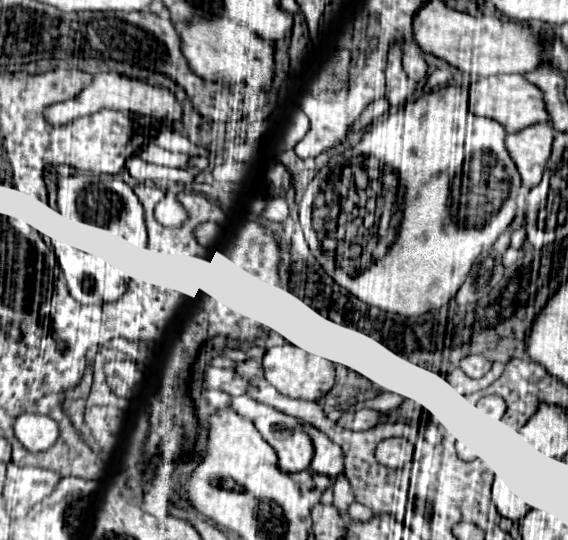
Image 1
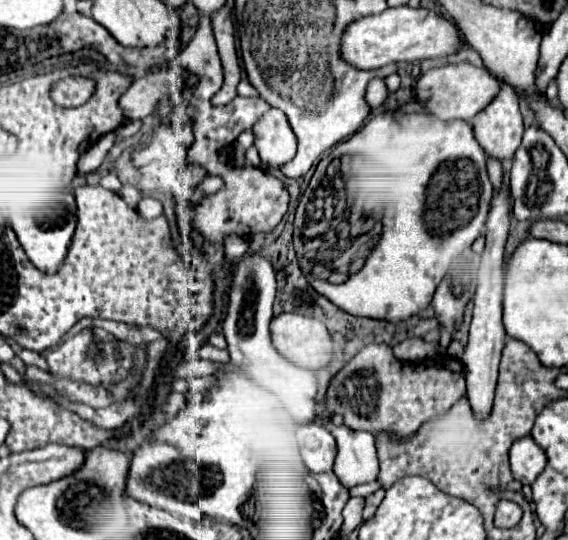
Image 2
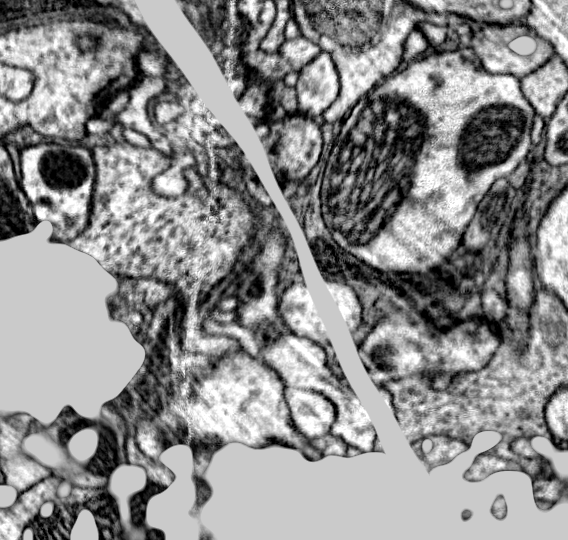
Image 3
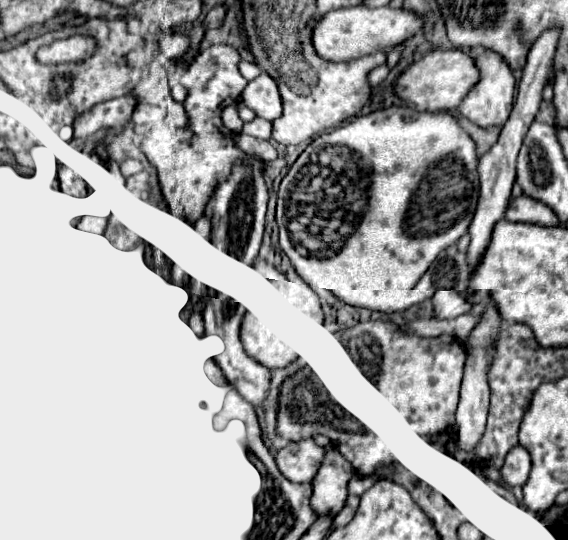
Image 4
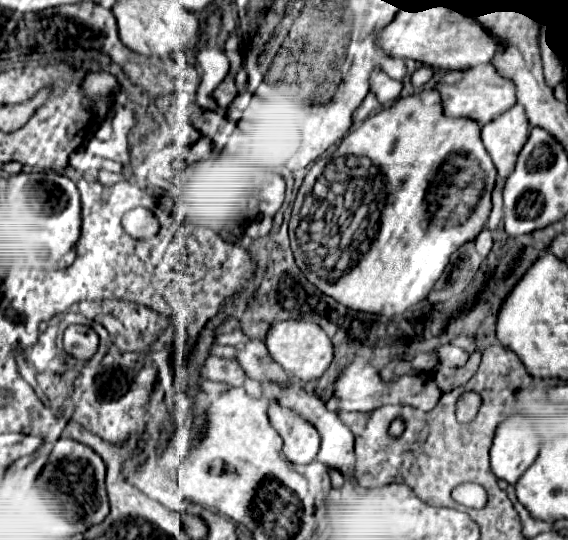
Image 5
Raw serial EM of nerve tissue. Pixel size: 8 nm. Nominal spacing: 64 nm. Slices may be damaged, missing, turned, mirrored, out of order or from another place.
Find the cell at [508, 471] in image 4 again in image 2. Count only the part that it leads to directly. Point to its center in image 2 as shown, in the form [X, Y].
[528, 463]

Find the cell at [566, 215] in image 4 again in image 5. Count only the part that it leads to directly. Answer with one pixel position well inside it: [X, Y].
[543, 190]

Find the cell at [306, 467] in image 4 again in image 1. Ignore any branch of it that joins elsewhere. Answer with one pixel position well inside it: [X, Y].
[295, 452]

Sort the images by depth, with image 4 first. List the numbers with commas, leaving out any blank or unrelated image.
4, 2, 3, 5, 1

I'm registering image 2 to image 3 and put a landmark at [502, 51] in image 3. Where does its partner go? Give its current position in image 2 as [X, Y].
[454, 90]

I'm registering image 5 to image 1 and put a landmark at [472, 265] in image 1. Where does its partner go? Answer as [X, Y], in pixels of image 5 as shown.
[450, 256]

